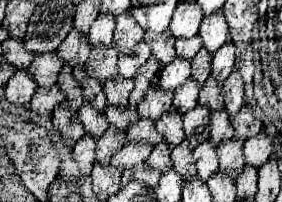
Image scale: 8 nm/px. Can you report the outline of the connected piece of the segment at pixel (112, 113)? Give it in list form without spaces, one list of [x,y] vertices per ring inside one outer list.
[[[107,106],[103,116],[105,116],[107,124],[115,126],[119,132],[125,132],[133,122],[137,122],[137,120],[139,120],[137,110],[131,110],[131,108],[127,108],[127,110],[117,110],[117,108]]]

